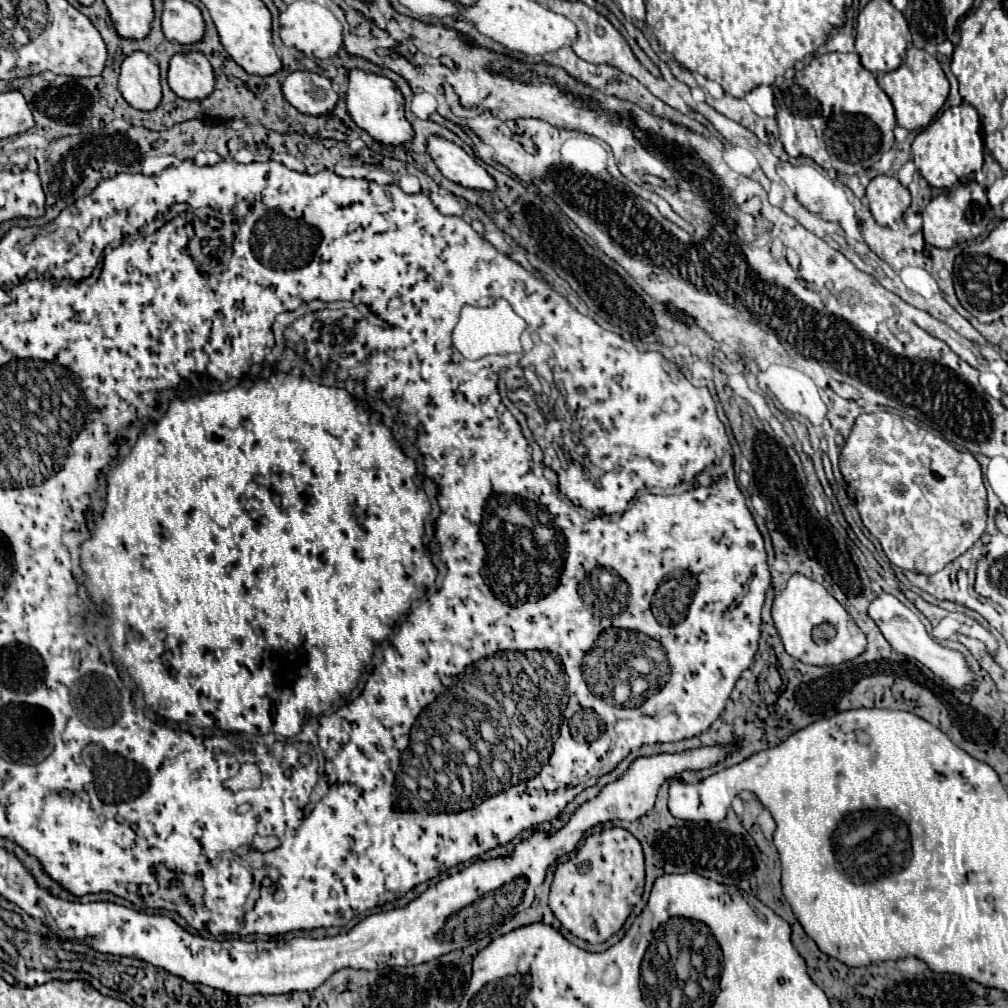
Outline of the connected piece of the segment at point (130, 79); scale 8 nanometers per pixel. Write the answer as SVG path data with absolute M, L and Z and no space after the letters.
M135 51L125 57L121 65L119 91L123 99L139 109L153 111L161 103L161 83L159 83L159 67L145 53Z

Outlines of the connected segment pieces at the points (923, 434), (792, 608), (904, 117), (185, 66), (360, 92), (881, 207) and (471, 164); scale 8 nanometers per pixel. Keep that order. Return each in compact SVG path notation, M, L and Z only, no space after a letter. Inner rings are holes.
M877 411L859 415L841 449L839 469L847 484L847 495L857 507L863 525L879 539L887 559L903 571L933 575L963 555L985 531L987 489L979 461L969 451L955 449L945 439L917 427L897 413Z
M799 573L791 575L785 591L779 597L775 597L773 621L779 631L781 641L785 645L785 651L809 665L839 665L843 661L851 661L851 659L859 657L867 645L863 631L849 617L849 613L843 609L843 605L833 595L829 595L829 591L823 585L807 579L805 575L799 575ZM819 625L831 625L837 631L835 637L823 645L813 641L813 629Z
M917 47L907 49L907 59L899 69L883 73L879 77L879 87L889 95L891 103L895 107L897 123L909 131L927 127L933 121L933 117L937 115L937 111L943 107L943 103L949 95L949 81L943 73L939 61L935 59L935 55L927 53L925 49L917 49Z
M179 53L169 63L169 87L187 101L205 99L215 91L215 75L201 53Z
M349 71L349 89L347 89L347 111L353 121L365 129L375 141L383 145L403 145L413 141L415 131L403 115L403 95L397 91L395 83L387 77L363 73L363 71Z
M877 175L867 185L867 201L879 225L893 225L911 203L911 193L893 175Z
M431 137L427 153L433 157L439 171L453 183L459 183L467 189L493 191L495 179L481 167L473 157L469 157L461 147L453 145L443 137Z

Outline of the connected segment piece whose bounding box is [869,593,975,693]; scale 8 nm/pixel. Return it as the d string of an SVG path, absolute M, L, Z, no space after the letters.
M887 593L877 595L875 601L869 607L869 615L877 623L877 627L883 633L883 637L891 643L891 647L895 651L899 651L899 653L903 653L907 657L917 659L919 663L929 667L935 675L939 675L951 687L955 687L959 691L967 691L967 693L975 691L975 675L973 675L965 655L961 651L949 649L949 647L937 643L933 637L929 637L929 633L925 631L925 625L921 623L921 619L913 611L909 611L897 597L887 595Z

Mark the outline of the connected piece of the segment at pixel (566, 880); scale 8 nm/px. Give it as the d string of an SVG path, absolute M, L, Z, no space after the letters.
M609 827L589 835L575 857L559 863L553 875L549 907L565 929L579 939L601 943L617 933L633 905L641 901L645 885L645 857L641 843L621 827Z

